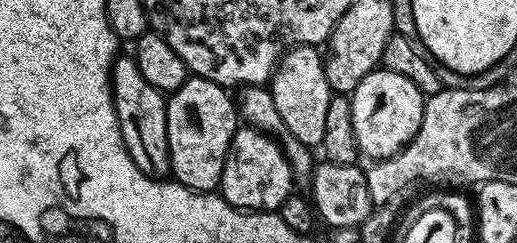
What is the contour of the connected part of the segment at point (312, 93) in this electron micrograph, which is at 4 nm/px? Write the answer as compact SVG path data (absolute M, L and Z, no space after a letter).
M292 45L289 53L279 58L275 73L272 74L270 92L282 123L286 123L288 133L298 139L298 143L309 147L319 147L322 134L326 132L326 111L334 96L326 83L325 58L315 45Z

